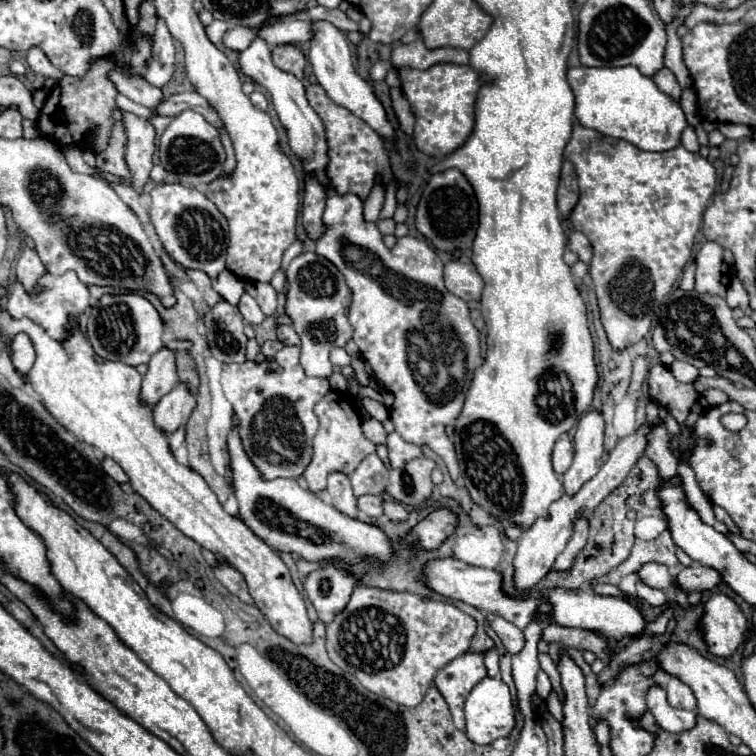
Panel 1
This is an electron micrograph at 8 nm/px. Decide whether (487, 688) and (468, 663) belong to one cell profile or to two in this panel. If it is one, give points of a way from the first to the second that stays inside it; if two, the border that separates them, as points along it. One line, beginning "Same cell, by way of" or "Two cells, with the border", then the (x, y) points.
Two cells, with the border (466, 731), (465, 702), (471, 690), (488, 675)

